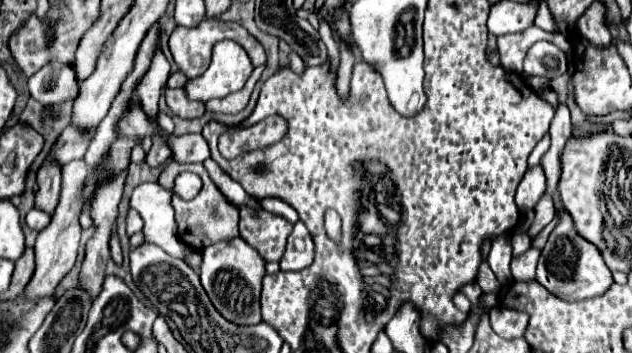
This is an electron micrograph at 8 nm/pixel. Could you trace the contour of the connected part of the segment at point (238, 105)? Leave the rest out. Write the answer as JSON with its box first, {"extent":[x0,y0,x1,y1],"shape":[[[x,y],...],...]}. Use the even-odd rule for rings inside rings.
{"extent":[206,66,264,114],"shape":[[[258,66],[258,68],[252,72],[250,80],[246,82],[246,88],[242,88],[242,90],[230,94],[230,96],[226,96],[226,98],[222,98],[222,100],[208,100],[208,102],[206,102],[206,110],[208,110],[208,112],[224,112],[224,114],[236,114],[236,112],[244,110],[246,104],[248,104],[248,100],[250,100],[252,90],[254,90],[254,84],[258,82],[258,78],[260,78],[260,74],[262,74],[262,70],[264,70],[264,66]]]}

